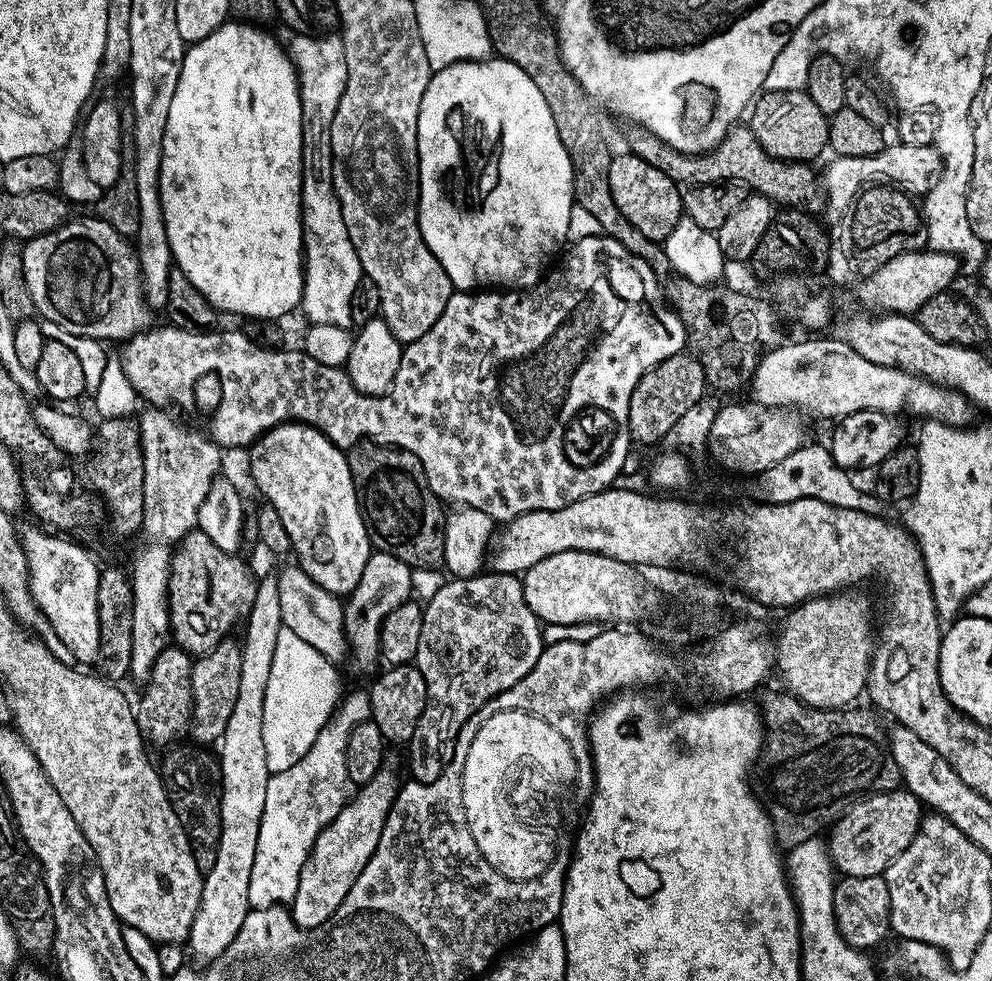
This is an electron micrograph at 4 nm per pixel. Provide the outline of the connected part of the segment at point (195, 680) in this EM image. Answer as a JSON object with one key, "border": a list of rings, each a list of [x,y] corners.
{"border":[[[233,637],[223,640],[212,651],[197,657],[191,668],[192,714],[188,734],[196,744],[217,743],[224,736],[231,711],[238,700],[241,681],[241,643]]]}

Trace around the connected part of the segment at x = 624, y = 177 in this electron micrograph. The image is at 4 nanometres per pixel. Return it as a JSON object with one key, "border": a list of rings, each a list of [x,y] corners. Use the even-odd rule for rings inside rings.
{"border":[[[613,155],[610,162],[610,190],[614,194],[614,206],[622,210],[626,222],[630,222],[634,230],[642,230],[642,234],[651,240],[665,240],[682,218],[682,192],[676,181],[662,174],[658,166],[650,166],[650,162],[640,156]]]}

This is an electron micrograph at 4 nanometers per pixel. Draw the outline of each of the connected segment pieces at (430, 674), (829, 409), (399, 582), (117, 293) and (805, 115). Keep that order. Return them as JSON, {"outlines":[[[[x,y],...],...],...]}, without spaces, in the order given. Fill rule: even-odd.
{"outlines":[[[[485,571],[483,574],[474,576],[466,576],[463,578],[449,579],[449,584],[444,584],[432,597],[429,598],[428,604],[423,605],[424,617],[422,618],[422,635],[418,637],[418,650],[416,651],[415,666],[422,674],[422,678],[426,678],[426,686],[428,687],[428,704],[424,708],[424,716],[418,722],[418,726],[414,730],[411,740],[406,745],[408,751],[408,772],[416,773],[420,780],[429,780],[436,776],[441,765],[445,760],[449,760],[452,751],[456,748],[456,735],[465,731],[468,719],[479,710],[483,704],[491,705],[500,693],[510,690],[510,686],[514,686],[514,682],[522,682],[522,678],[526,678],[530,674],[530,670],[534,670],[534,662],[538,662],[538,658],[544,653],[546,647],[546,636],[542,631],[541,621],[536,619],[536,615],[530,610],[530,606],[526,606],[526,598],[524,597],[524,586],[519,575],[510,572],[494,572]]],[[[845,340],[782,342],[756,361],[750,385],[751,399],[767,408],[790,408],[809,417],[825,416],[831,422],[855,412],[901,414],[909,408],[924,420],[940,420],[962,428],[973,423],[974,406],[961,392],[944,388],[897,368],[866,362]],[[809,412],[809,413],[808,413]]],[[[373,551],[366,562],[366,570],[362,570],[362,578],[358,578],[358,586],[347,593],[344,604],[345,635],[352,645],[352,655],[364,666],[374,660],[381,659],[380,627],[385,618],[398,605],[405,604],[412,593],[412,576],[414,569],[406,562],[402,562],[394,554]]],[[[89,214],[81,220],[69,219],[68,223],[50,234],[27,241],[23,245],[23,256],[26,286],[29,287],[35,311],[62,330],[101,342],[124,342],[129,336],[153,327],[154,310],[144,303],[144,287],[135,247],[99,216]]],[[[804,90],[764,92],[755,101],[751,116],[750,127],[754,138],[758,138],[762,150],[766,150],[768,156],[779,160],[812,162],[820,151],[828,148],[828,116],[818,110]]]]}

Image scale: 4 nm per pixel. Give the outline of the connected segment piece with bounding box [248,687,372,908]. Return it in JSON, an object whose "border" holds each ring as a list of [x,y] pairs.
{"border":[[[367,687],[356,688],[337,704],[328,724],[322,726],[318,738],[314,738],[314,746],[310,746],[308,753],[287,770],[269,775],[266,806],[262,806],[262,822],[258,826],[258,850],[254,850],[254,870],[250,870],[248,902],[252,908],[284,906],[294,898],[302,866],[318,834],[350,799],[346,746],[354,726],[370,719],[370,691]]]}

